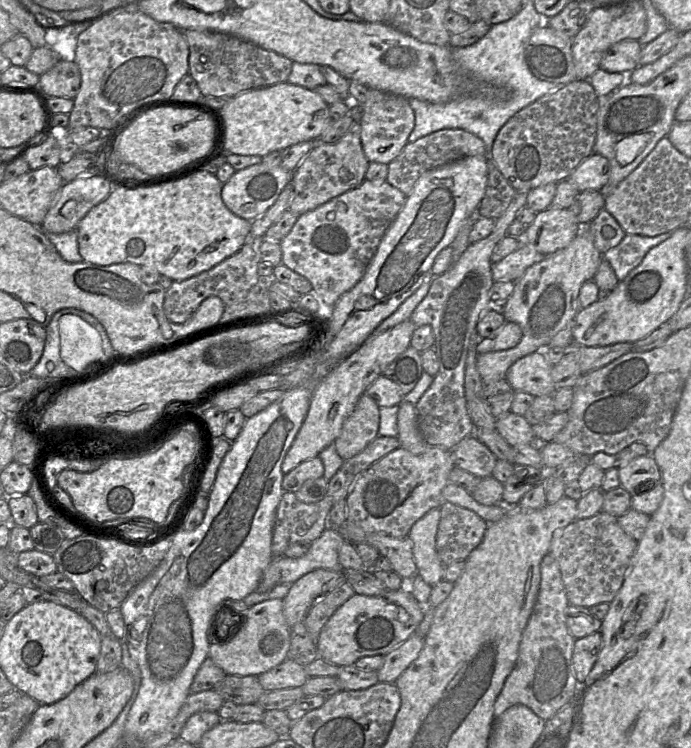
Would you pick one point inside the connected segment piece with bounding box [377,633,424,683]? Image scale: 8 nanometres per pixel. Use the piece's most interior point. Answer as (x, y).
(396, 661)

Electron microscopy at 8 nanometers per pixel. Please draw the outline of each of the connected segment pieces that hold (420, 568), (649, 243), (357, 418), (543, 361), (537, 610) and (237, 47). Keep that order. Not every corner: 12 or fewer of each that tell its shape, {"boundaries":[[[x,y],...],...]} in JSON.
{"boundaries":[[[440,508],[413,525],[417,574],[431,587],[447,567],[436,549]],[[626,233],[602,255],[619,282],[642,262],[651,248],[667,240]],[[364,393],[334,441],[345,461],[379,436],[380,407]],[[544,351],[518,359],[505,380],[534,397],[556,391]],[[556,559],[536,603],[495,718],[521,704],[547,721],[580,686]],[[182,31],[202,96],[287,82],[293,61],[240,38]]]}

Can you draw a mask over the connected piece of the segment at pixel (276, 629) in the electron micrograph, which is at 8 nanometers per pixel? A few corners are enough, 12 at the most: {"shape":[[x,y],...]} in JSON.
{"shape":[[283,600],[241,614],[208,657],[226,675],[258,676],[288,659]]}

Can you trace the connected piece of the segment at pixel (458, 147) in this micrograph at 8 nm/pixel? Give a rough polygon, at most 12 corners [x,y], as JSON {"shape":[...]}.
{"shape":[[462,129],[408,142],[386,181],[408,197],[424,173],[469,156],[488,156]]}

